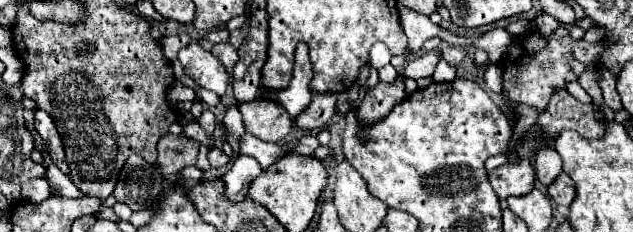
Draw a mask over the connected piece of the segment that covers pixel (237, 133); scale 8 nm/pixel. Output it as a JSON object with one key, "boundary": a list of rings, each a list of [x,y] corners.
{"boundary":[[[229,106],[229,108],[227,108],[227,112],[225,112],[225,118],[223,118],[223,122],[225,122],[227,130],[229,130],[229,136],[227,136],[227,140],[229,140],[229,144],[233,146],[234,153],[231,156],[231,162],[233,162],[233,160],[236,160],[240,155],[239,140],[246,132],[243,120],[241,120],[241,112],[239,112],[235,106]]]}

